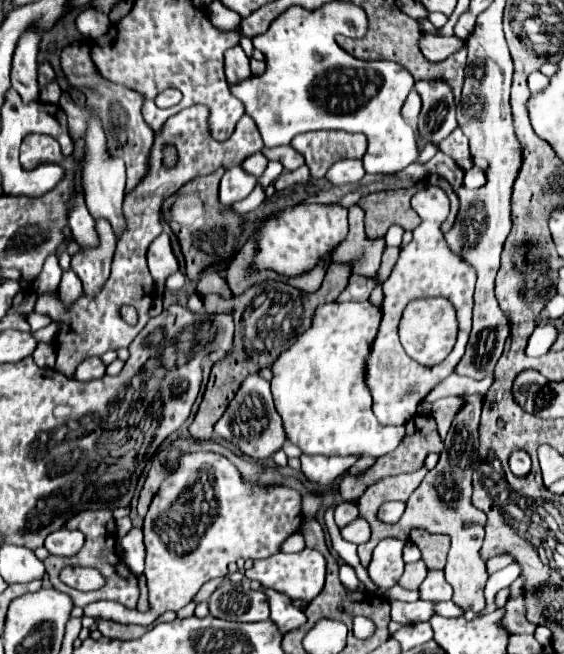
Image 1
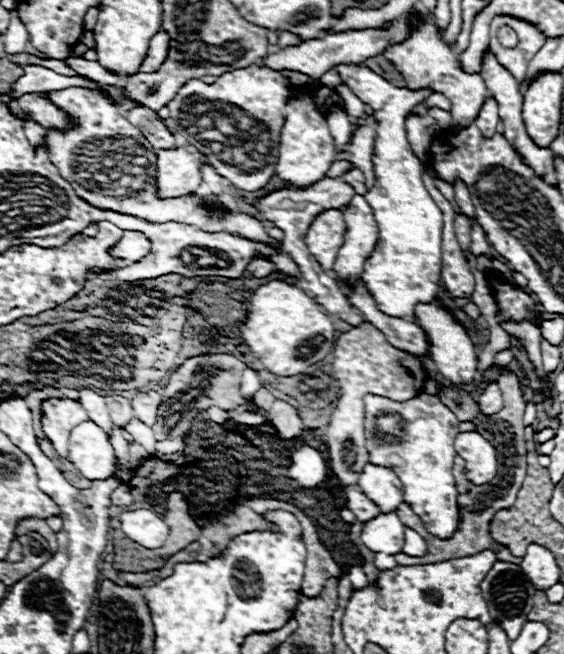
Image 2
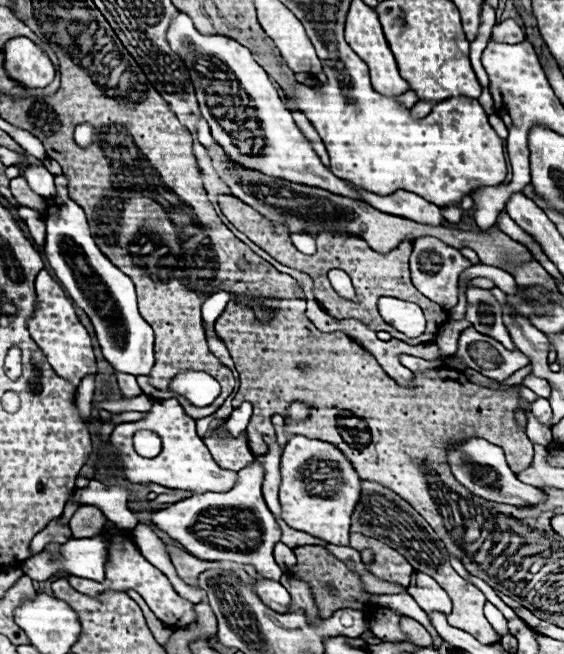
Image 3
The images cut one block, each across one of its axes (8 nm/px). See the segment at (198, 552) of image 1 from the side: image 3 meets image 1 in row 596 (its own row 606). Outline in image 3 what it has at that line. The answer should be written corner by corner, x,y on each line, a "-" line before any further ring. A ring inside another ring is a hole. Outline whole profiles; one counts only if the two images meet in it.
114,534
110,540
108,540
108,562
106,562
106,584
80,584
80,592
86,594
86,596
98,596
102,594
104,590
116,590
116,592
126,592
126,590
136,590
144,600
146,604
150,606
150,610
166,624
170,626
176,626
176,628
182,628
182,626
188,626
190,622
196,620
196,614
194,614
194,604
190,604
188,600
180,598
172,584
168,582
168,578
158,570
154,568
142,554
140,550
130,542
128,536
122,536
122,534

